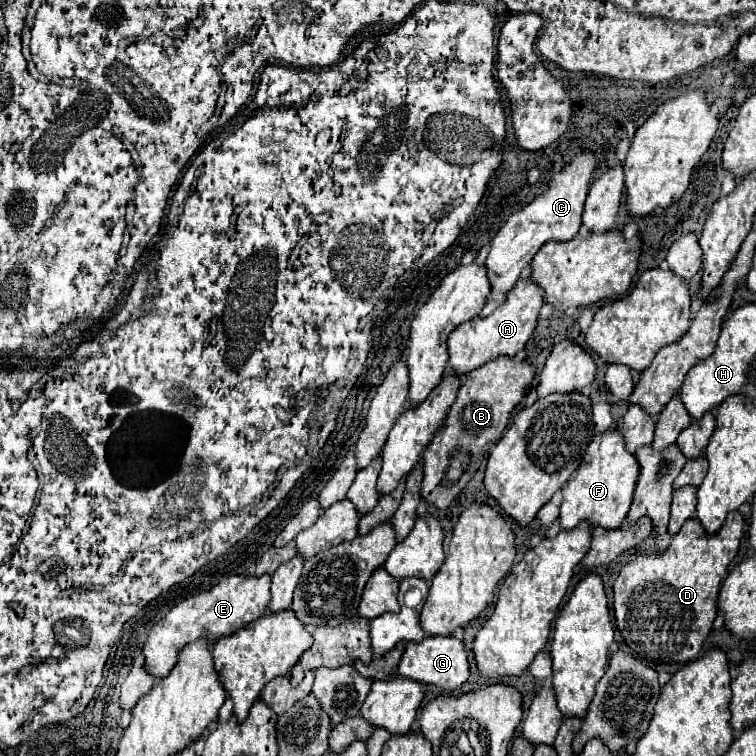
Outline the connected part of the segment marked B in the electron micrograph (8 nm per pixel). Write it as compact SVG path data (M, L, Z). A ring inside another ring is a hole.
M500 356L498 360L490 360L486 366L470 372L462 380L458 398L448 412L446 428L436 434L434 442L424 452L424 480L420 496L428 504L434 504L438 510L446 510L472 480L486 452L490 452L490 448L506 430L510 414L520 404L532 378L534 366L530 362L516 362L514 358Z

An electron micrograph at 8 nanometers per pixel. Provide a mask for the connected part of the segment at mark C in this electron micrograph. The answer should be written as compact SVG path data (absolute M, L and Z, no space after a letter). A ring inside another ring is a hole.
M582 152L578 154L572 164L568 164L562 172L556 172L548 184L548 188L530 204L526 204L522 210L514 212L506 224L500 228L500 232L492 238L488 258L484 262L488 270L490 280L490 296L486 298L486 306L478 312L478 318L484 318L492 314L504 300L510 288L526 274L526 268L530 266L534 254L550 240L554 242L568 242L576 236L576 232L582 226L582 210L584 200L588 194L588 182L592 178L592 172L596 168L594 154Z

